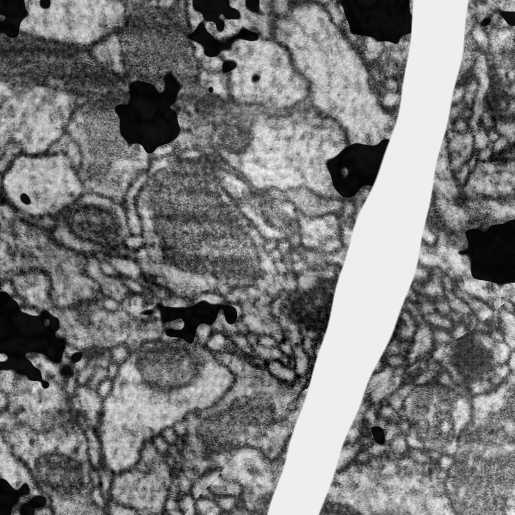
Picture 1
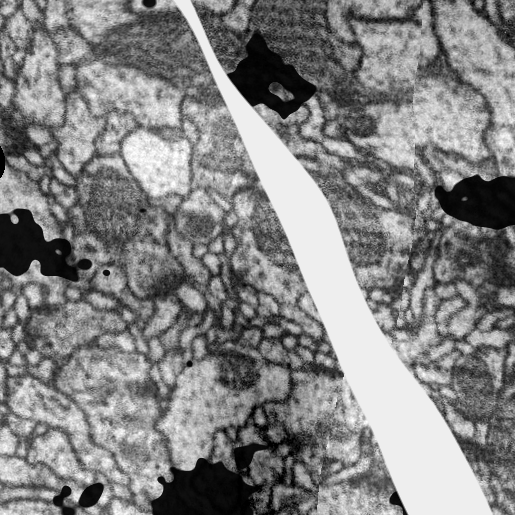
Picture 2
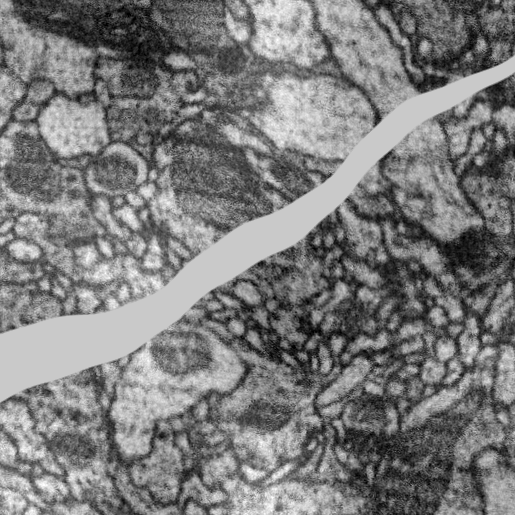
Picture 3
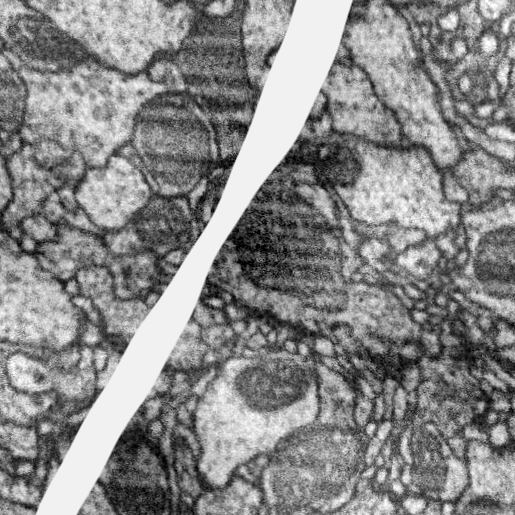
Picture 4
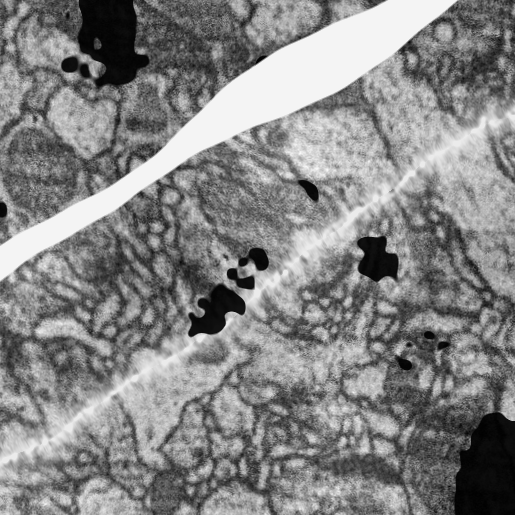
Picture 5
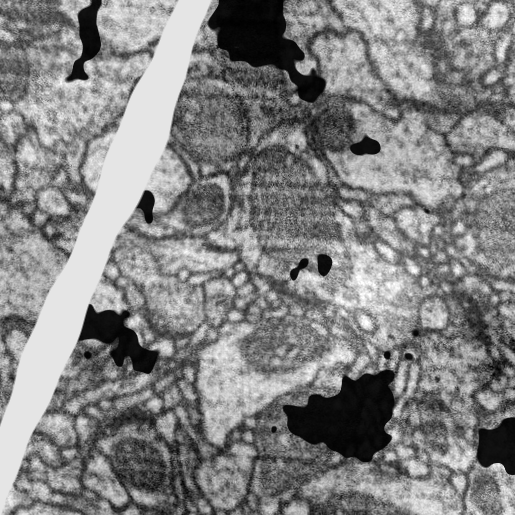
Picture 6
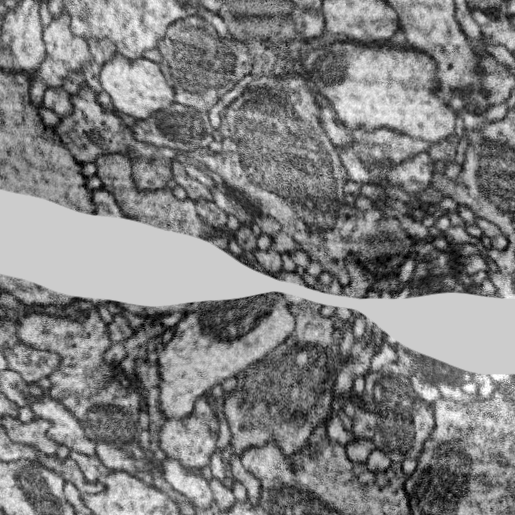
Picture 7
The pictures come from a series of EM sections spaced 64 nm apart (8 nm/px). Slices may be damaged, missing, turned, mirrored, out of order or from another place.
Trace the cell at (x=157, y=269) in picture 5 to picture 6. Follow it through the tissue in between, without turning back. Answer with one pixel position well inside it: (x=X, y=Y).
(x=218, y=308)

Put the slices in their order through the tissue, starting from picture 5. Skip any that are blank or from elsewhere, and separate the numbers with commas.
5, 2, 3, 1, 7, 4, 6

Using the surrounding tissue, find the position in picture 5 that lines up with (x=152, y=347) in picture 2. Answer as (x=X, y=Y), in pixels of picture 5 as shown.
(x=105, y=337)

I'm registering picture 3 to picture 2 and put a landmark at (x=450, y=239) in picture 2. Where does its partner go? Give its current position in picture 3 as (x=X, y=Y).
(x=352, y=276)

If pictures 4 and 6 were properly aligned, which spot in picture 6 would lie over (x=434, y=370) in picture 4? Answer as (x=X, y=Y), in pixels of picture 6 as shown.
(x=441, y=336)

